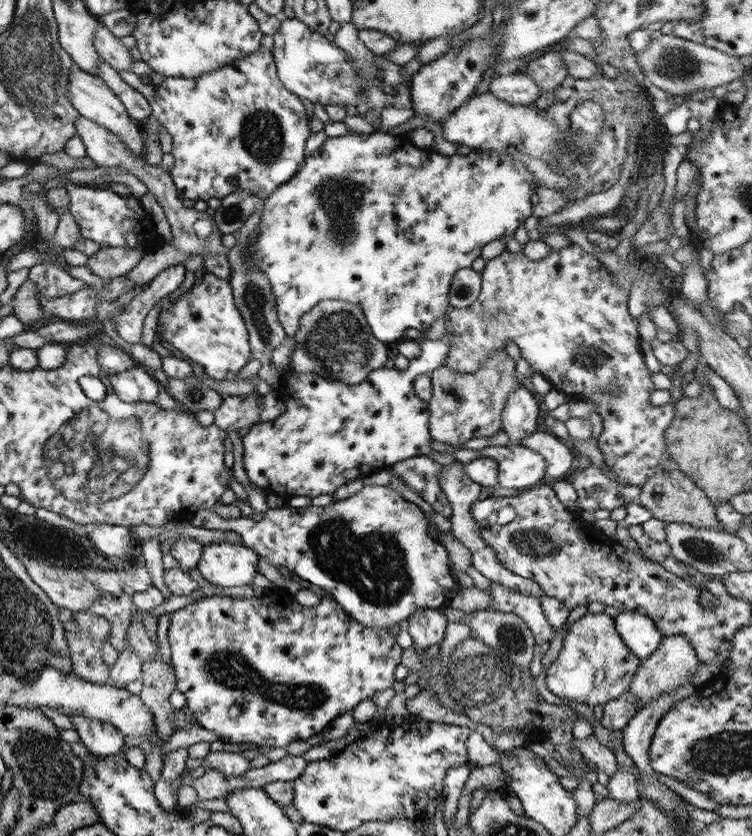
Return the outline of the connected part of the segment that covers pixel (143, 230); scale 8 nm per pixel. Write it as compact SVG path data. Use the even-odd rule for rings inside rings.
M66 180L63 187L70 199L66 210L80 229L82 238L92 240L100 248L125 247L139 249L143 253L163 245L161 242L164 240L152 230L152 220L144 211L140 200L121 196L107 189L82 188Z

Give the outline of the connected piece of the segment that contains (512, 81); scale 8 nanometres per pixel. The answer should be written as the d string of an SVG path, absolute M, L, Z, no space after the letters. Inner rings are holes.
M511 72L492 76L488 91L509 104L531 105L540 95L540 88L527 73Z

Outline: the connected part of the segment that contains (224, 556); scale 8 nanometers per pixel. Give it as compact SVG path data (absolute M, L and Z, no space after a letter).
M213 543L202 546L196 569L214 586L251 585L257 568L256 552L241 544Z

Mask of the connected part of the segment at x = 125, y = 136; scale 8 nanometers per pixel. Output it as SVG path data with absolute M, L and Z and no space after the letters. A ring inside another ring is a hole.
M73 66L68 74L67 86L69 102L79 115L103 125L109 132L115 134L121 142L124 142L131 153L142 156L143 137L140 136L141 132L137 129L136 122L128 117L121 101L99 76L93 76Z

